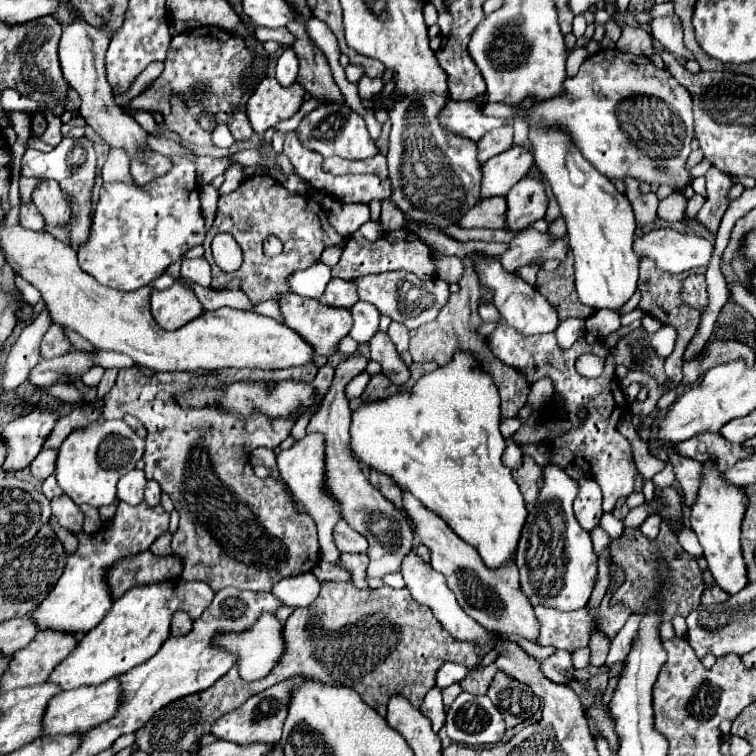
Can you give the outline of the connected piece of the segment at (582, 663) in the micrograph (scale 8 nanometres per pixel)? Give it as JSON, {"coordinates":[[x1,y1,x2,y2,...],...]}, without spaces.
{"coordinates":[[588,647,576,649,572,653,572,665,574,665,574,669,584,669,588,665,588,659,590,659,590,649]]}

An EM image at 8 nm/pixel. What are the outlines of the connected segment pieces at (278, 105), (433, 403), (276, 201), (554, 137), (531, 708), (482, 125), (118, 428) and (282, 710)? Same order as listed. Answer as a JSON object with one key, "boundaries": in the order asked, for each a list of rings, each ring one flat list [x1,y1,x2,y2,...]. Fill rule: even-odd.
{"boundaries":[[[266,77,266,81,258,85,246,103,246,115,252,129,258,135,264,135,264,131,274,127,278,121,290,119,300,109,302,97,302,85,294,83,290,89,282,89,274,77]],[[456,349,452,361,422,375,412,391,392,395,384,401,360,403,352,411,348,447,358,463,390,477,402,491,410,491,426,509,442,517,460,539,476,547,490,569,496,569,504,565,516,549,528,515,522,493,512,479,512,471,502,463,506,441,498,423,500,395,492,377,472,353]],[[254,175,248,177,234,193,220,195,214,225,210,227,204,239,204,251,206,251,204,257,212,265,212,289,220,291,230,279,238,277,242,281,240,289,250,297,252,305,258,305,262,301,278,299,280,295,290,293,292,289,288,287,286,281,294,271,308,269,310,265,318,263,326,247,338,247,344,243,346,237,336,233,336,229,328,223,328,217,324,215,324,210,318,203,302,195,289,193,278,181,268,175],[218,233,230,233,236,239,236,243,242,247,244,263,234,273,224,273,214,263,214,257,210,257,212,255,210,243],[268,235,276,235,284,245,282,253,276,257,266,257,262,249,262,243]],[[530,129,530,141,534,145,534,161,544,179,552,185,568,225,580,301,594,309,618,311,636,291,640,263,632,251,636,221,628,197,618,193,610,179,586,163,570,143,570,137,560,129]],[[498,671,492,679,488,697,498,707,508,727,524,723,540,707,540,699,530,691,530,687,526,683,512,679,504,671]],[[476,97,474,101,448,101,440,113,440,125,452,131,454,135,466,137,470,141,478,141,488,131,504,125,506,121,496,117,486,117,482,113,484,97]],[[104,421,102,425,90,425,86,429,78,429,70,433,70,437,58,449,56,459,56,481,60,489,76,503,76,505,118,505,116,499,116,483,122,475,136,467,136,463,144,455,144,439,140,439,124,421]],[[298,675,298,677,286,679,282,683,276,683,274,687,250,697,242,707,238,707,232,713,226,713,218,721,214,721,210,733,216,739,224,739,224,741,230,741,230,743,236,743,236,745,276,743,276,741,280,741,280,731,282,731,282,725,284,725,284,719,286,719,288,701,290,701,290,689,292,689,292,685,296,685,300,681,302,681,302,677]]]}

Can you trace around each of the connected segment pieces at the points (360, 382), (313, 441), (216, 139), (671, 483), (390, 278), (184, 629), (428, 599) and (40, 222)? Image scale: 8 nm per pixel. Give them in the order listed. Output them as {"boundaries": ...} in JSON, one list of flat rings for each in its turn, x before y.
{"boundaries":[[[362,373,362,375,354,377,354,381,350,381,350,385,346,387,346,395,348,395,350,399,360,397,362,391,364,391,364,387,368,385,368,381,370,381,370,375,368,375,368,373]],[[308,433,304,439,296,441,288,451,282,451,278,455,278,469,280,475,284,479,284,483,292,489,294,497,306,505,308,515,314,519,316,527,318,527,318,541,320,541,320,559,328,561,332,565,340,565,340,551,336,549,330,533,334,529,334,525,340,521,338,517,338,505,334,505,334,501,330,501,326,497,326,493,322,491,322,449,326,445,322,445,322,435,320,433]],[[218,125,214,129,214,133,212,133,212,143,216,147,230,147,234,143,234,137,230,135,230,131,228,131,226,125]],[[666,466,660,473,657,473,652,478,652,481,656,486,660,488,675,487,679,495,683,497,682,489,679,488,680,486,675,480,675,474,671,466]],[[386,271,380,275,370,275,368,283,362,277,356,279,354,283,358,285,358,293,360,293,362,301,372,303,382,315,388,315,392,321,398,321,398,323,406,325,408,329,418,329,420,325,434,321,438,311,442,309,444,301,447,301,451,294,446,281,442,281,442,279,422,281,406,271]],[[176,611,170,623,170,635,186,635,192,629,192,619,184,611]],[[412,549,404,559,402,559,402,565,400,565,400,573,406,581,406,587,408,591,412,593,412,597,422,603,422,605,428,605,432,609,432,613,436,615,436,619,442,623,444,629,448,629,454,637,458,639,466,639,466,641,472,641,474,645,480,645,480,643,492,643,492,635,488,635,486,629,482,629,482,625,478,625,472,617,466,617,466,613,460,609,452,589,448,587,446,583,446,577,438,571,432,569,432,565,428,561,422,561,418,555,416,555,416,549]],[[20,199,20,225,26,227,26,229,32,229,32,231,44,231,44,219,42,215,38,213,36,205,34,203,24,203]]]}

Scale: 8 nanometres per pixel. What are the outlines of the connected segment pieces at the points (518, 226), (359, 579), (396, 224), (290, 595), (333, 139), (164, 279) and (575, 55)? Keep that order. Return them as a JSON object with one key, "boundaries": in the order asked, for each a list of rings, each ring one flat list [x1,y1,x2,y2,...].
{"boundaries":[[[524,177,506,195,506,205,506,229,518,233,530,227,546,215,548,197,544,193,544,183,534,177]],[[342,553,342,567,352,571,352,583,358,589,368,587,366,583,366,567,368,567,368,555,366,553]],[[384,199,382,201,382,217,380,217,380,223,382,223,382,229,384,231,398,231,398,229,404,229,406,223,404,223,404,213,390,201,390,199]],[[304,573,298,577,288,577,280,581,276,587,270,589,270,593,290,607,306,607,310,605,320,591,320,583,312,573]],[[322,105,316,107,312,113,308,113,300,127,298,127,298,139,306,149,322,155,322,157,342,157,342,159,366,159,374,157,378,153,374,141,368,135,364,119,352,111,348,105]],[[164,273,162,277,158,277,156,281,154,281,154,287,156,289,166,289,166,287,170,287,172,283,184,283,184,285,192,285,192,281,188,281,188,279,174,279,174,277,170,277,168,273]],[[576,47,576,49,570,51,568,63,566,63,566,73,568,73,568,77,574,77,574,75,578,73,578,69,580,69,580,65,582,65,582,61,584,61,586,57,588,57,588,51,586,51,584,47]]]}

